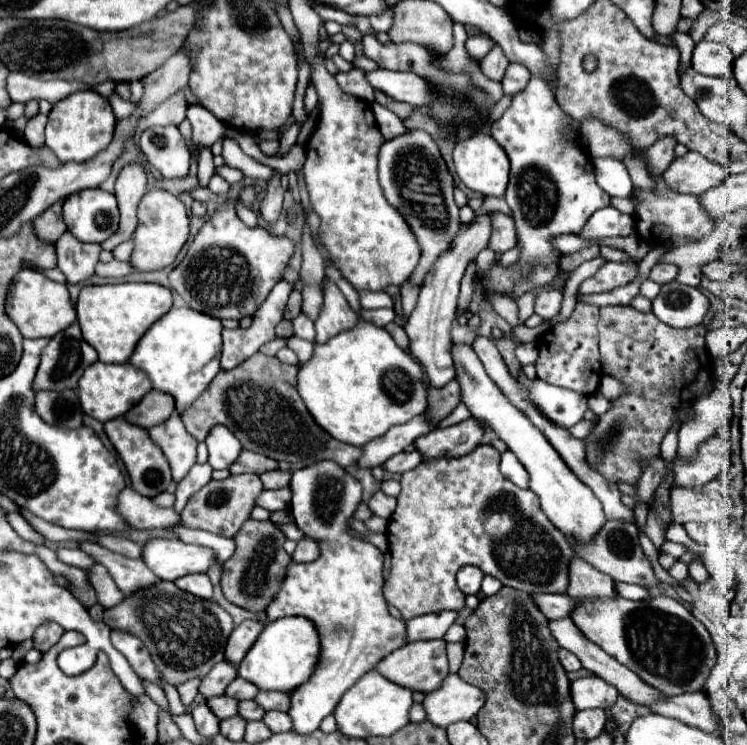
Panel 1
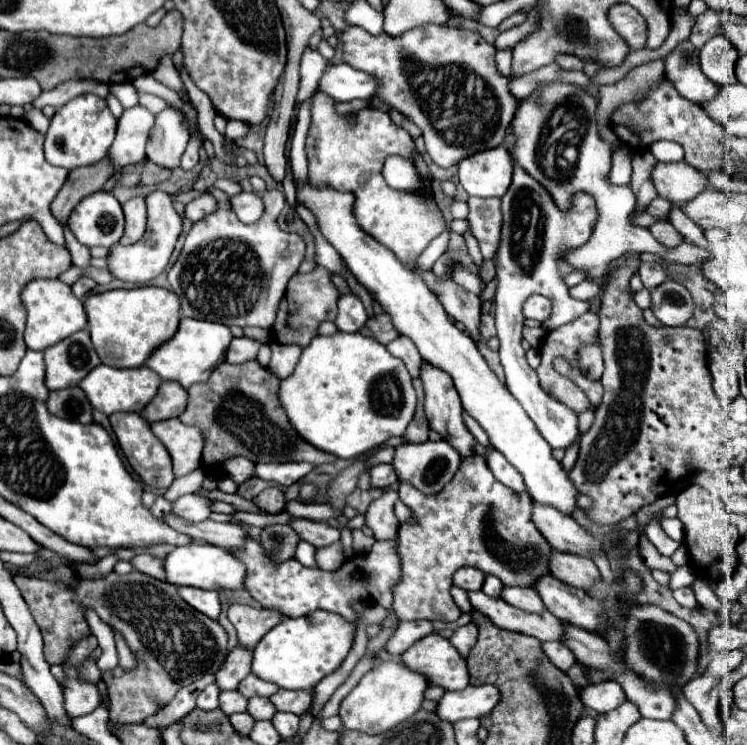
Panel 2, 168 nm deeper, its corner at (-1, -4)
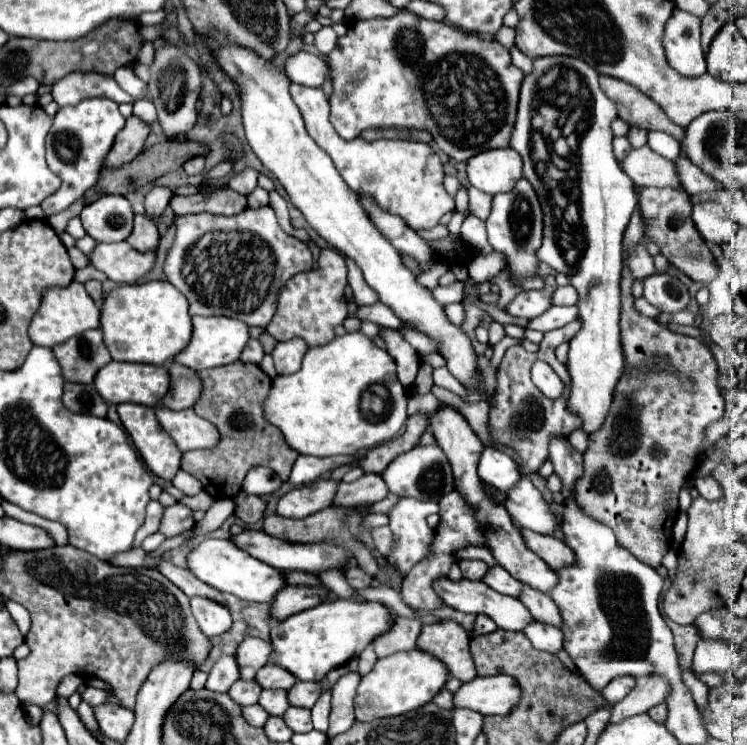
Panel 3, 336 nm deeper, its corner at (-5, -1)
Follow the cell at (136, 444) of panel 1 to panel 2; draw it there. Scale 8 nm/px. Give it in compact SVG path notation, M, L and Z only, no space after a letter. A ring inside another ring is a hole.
M121 411L121 413L113 413L109 417L111 427L115 431L115 437L119 441L119 447L123 449L129 465L133 467L133 471L153 489L167 489L175 475L171 471L171 457L169 451L165 449L165 445L161 445L161 441L153 435L151 425L139 415L139 413L129 413L129 411Z

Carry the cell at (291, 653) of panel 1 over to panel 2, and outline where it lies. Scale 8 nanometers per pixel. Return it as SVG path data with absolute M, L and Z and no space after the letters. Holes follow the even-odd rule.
M313 611L303 617L285 617L253 649L253 673L265 681L277 683L283 689L313 689L323 677L333 673L343 663L343 659L353 647L355 629L357 627L345 617L329 611Z

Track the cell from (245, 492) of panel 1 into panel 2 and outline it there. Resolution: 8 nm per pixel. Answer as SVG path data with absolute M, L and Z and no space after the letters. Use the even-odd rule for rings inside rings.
M189 493L189 495L183 495L181 499L177 499L173 503L173 515L185 519L185 521L205 521L209 519L211 515L211 499L205 499L205 497L199 497L195 493Z

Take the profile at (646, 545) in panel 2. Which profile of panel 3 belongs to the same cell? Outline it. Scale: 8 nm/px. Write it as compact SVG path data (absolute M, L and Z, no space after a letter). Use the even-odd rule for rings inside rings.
M639 208L633 212L631 222L623 234L623 274L621 274L621 346L625 356L623 374L615 386L613 402L603 426L589 436L589 446L583 454L583 476L575 482L575 500L579 508L611 526L617 536L617 542L625 546L635 558L657 568L661 566L665 554L671 546L671 526L679 512L677 498L685 480L693 478L693 472L705 458L705 430L709 424L717 422L725 414L725 400L719 392L717 376L719 366L713 352L693 336L681 336L671 330L665 330L657 320L647 318L635 310L635 298L631 294L633 274L627 266L631 250L639 244L645 244L645 222ZM655 358L667 358L669 364L661 372L651 372L645 368L645 362Z

